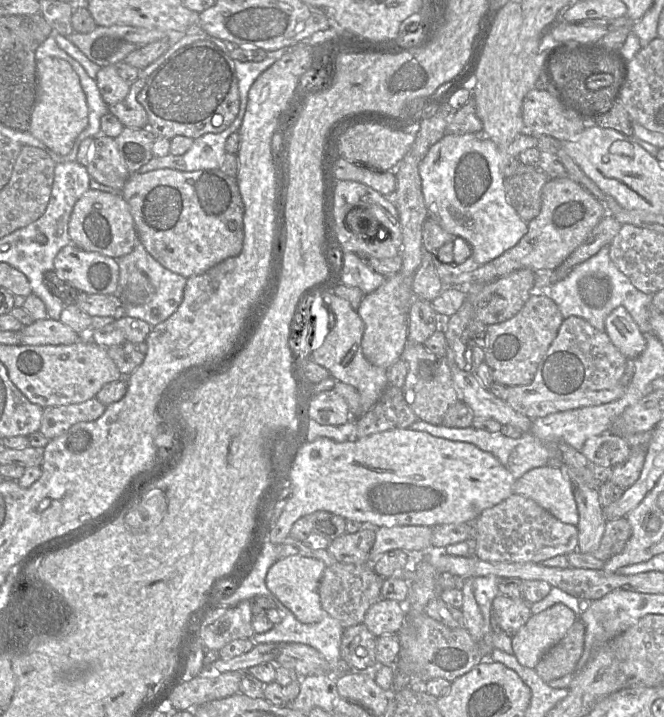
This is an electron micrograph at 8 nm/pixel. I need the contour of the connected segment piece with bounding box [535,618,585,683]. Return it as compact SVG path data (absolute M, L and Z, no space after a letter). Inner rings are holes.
M577 618L565 636L537 663L535 670L541 679L548 683L577 673L577 664L584 650L584 640L585 625Z

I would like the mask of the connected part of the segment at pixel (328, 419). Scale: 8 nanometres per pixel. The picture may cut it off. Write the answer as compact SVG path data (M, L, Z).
M333 389L315 394L308 416L320 425L330 426L343 425L352 419L347 402Z

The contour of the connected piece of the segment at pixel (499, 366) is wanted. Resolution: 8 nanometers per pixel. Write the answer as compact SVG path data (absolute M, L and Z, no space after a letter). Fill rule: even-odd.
M534 291L515 316L487 326L484 336L484 362L490 368L494 383L506 387L531 384L563 320L556 303L545 292Z

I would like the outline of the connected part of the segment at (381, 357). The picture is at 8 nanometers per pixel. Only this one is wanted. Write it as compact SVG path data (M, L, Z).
M401 272L387 276L378 289L364 296L357 309L364 323L362 353L372 365L388 370L401 358L408 342L408 313L415 298L412 292L412 282L413 278L404 278Z

